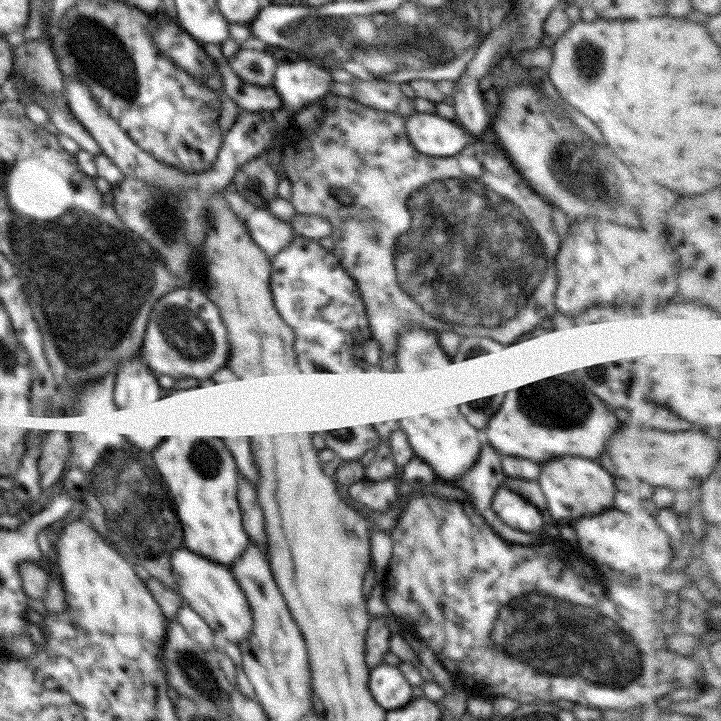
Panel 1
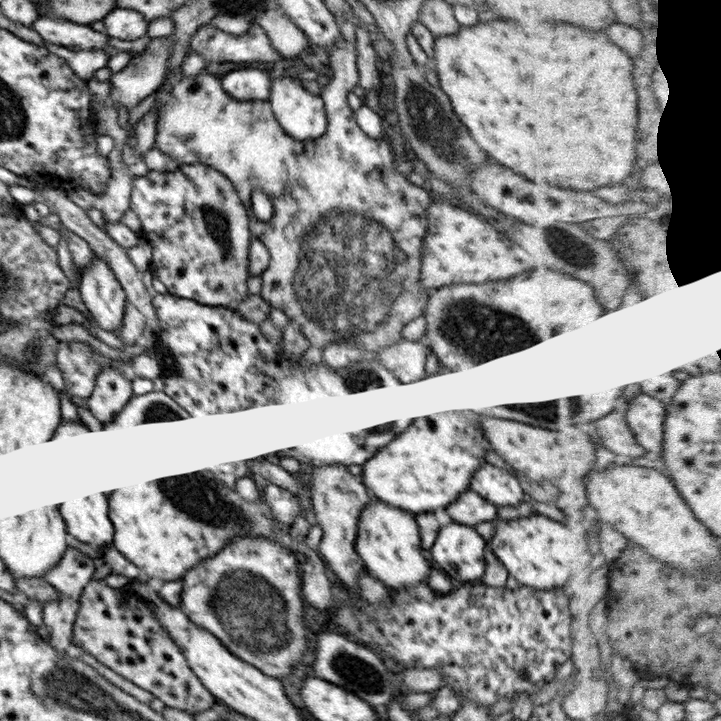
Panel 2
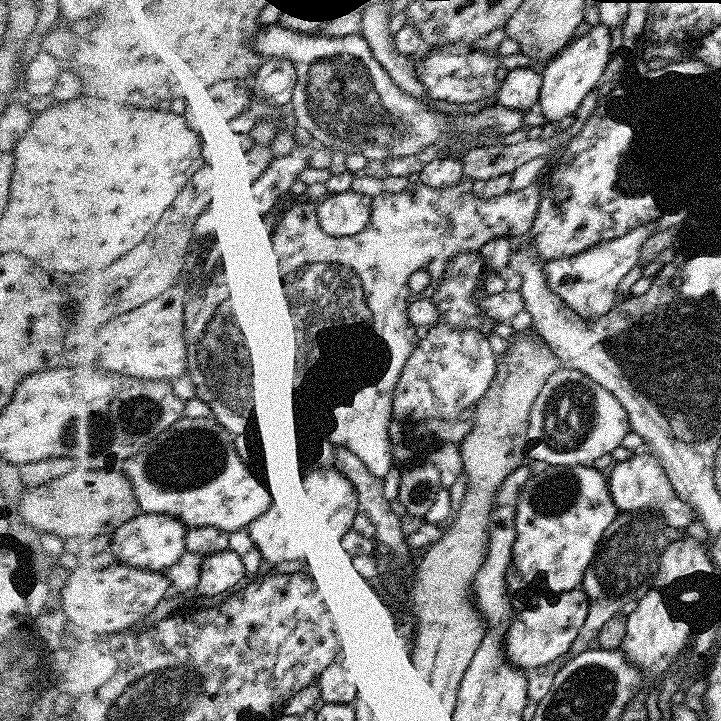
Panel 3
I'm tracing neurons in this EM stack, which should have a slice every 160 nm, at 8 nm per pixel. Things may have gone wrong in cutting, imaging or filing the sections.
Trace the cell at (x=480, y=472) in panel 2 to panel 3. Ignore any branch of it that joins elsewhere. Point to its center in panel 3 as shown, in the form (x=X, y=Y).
(x=152, y=543)

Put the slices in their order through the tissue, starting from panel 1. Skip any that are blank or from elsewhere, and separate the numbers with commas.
1, 3, 2

